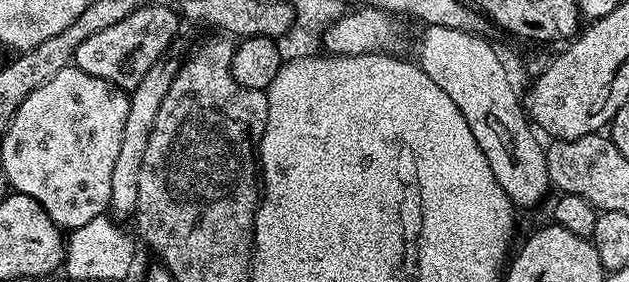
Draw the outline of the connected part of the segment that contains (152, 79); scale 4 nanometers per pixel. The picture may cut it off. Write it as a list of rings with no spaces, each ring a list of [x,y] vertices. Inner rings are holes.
[[[170,57],[158,58],[156,64],[152,64],[152,68],[148,68],[144,80],[140,80],[140,84],[134,90],[129,91],[130,111],[128,112],[128,120],[124,124],[124,140],[120,140],[120,153],[116,156],[115,166],[112,167],[110,210],[119,219],[126,218],[129,214],[131,217],[138,208],[140,164],[144,164],[144,151],[148,148],[148,136],[152,132],[152,124],[156,124],[156,112],[160,112],[160,104],[164,100],[180,65],[179,59]]]

